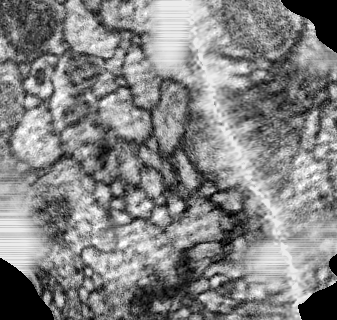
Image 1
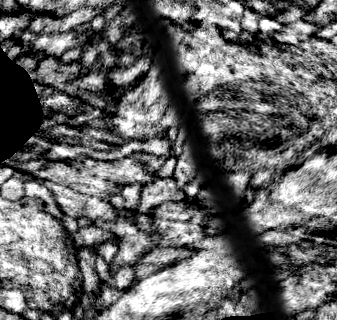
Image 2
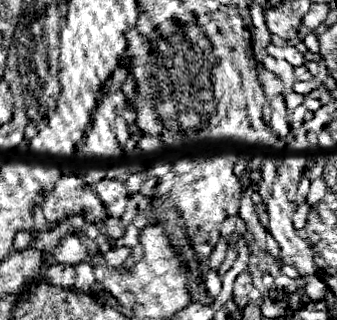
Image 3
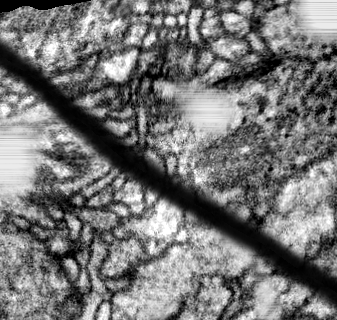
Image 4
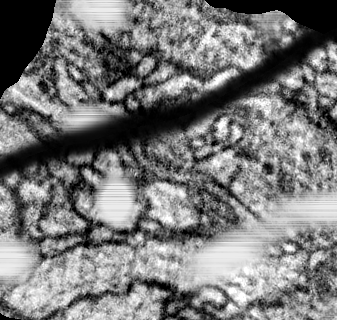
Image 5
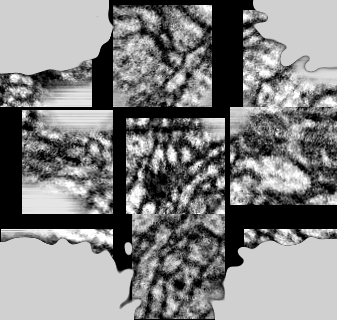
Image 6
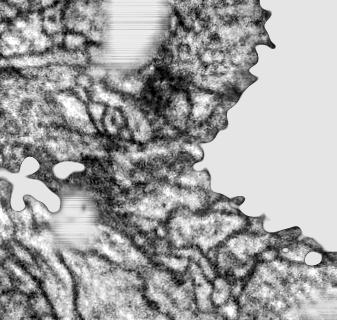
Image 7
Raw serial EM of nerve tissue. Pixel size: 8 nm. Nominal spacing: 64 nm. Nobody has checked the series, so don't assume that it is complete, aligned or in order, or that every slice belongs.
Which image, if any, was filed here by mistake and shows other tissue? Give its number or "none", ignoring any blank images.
1

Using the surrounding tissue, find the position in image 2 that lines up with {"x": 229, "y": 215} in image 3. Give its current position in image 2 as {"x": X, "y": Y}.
{"x": 119, "y": 99}

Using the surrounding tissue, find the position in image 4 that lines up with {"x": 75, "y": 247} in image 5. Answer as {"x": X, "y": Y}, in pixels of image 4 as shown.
{"x": 133, "y": 272}

